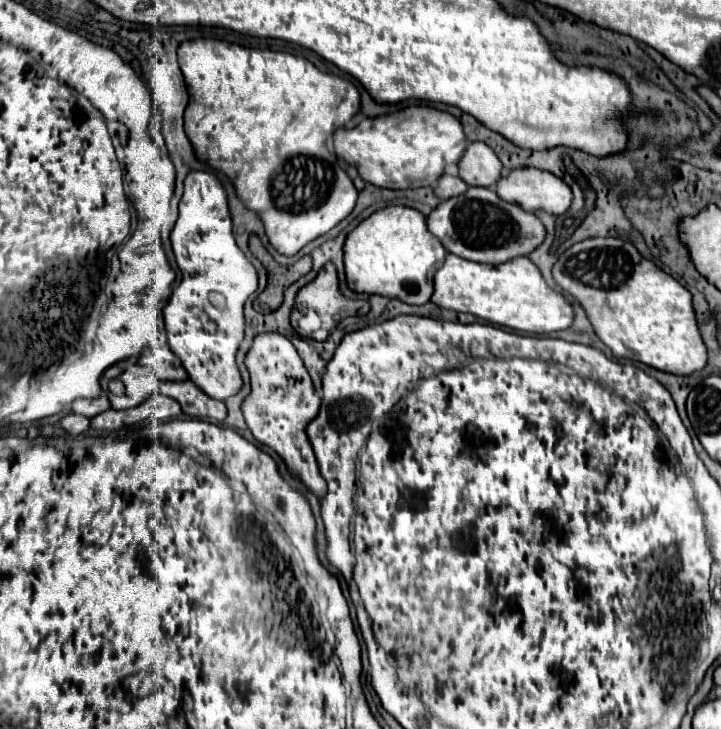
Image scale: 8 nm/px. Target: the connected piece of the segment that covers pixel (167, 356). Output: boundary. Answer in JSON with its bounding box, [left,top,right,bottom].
[147,345,187,381]

